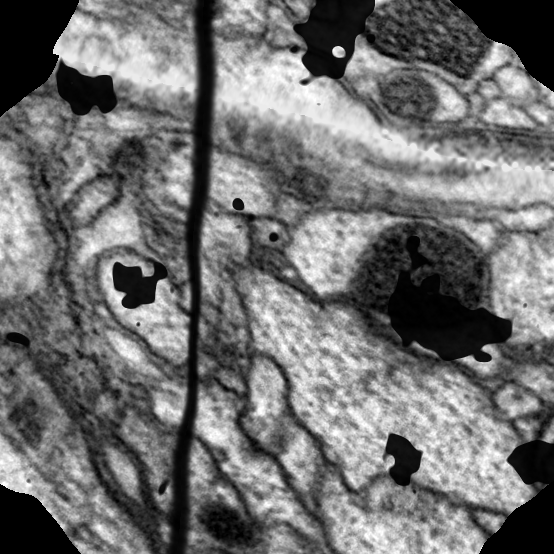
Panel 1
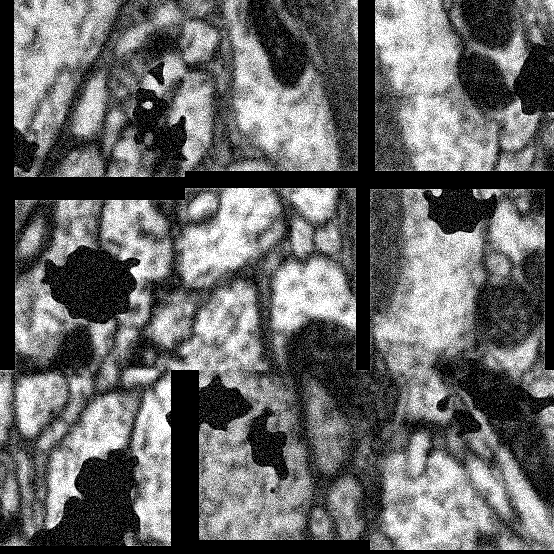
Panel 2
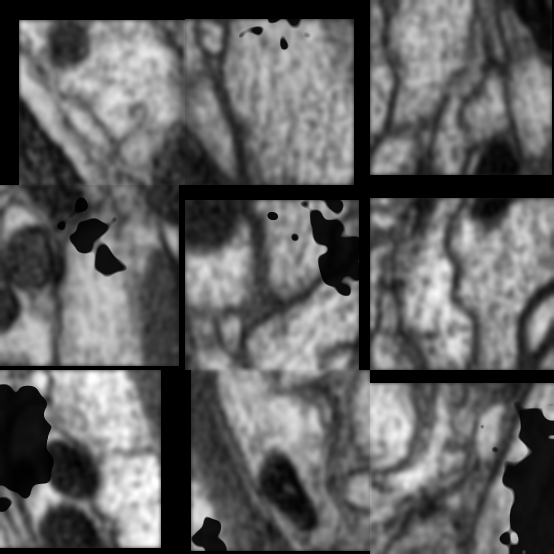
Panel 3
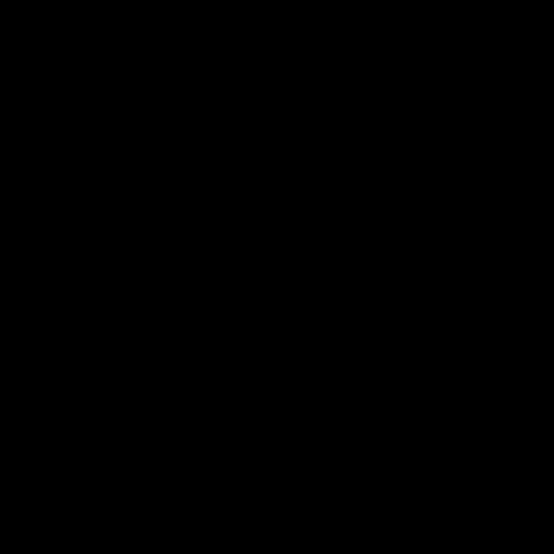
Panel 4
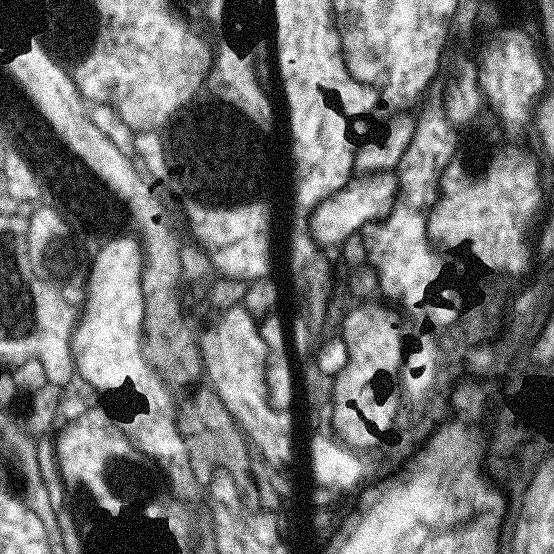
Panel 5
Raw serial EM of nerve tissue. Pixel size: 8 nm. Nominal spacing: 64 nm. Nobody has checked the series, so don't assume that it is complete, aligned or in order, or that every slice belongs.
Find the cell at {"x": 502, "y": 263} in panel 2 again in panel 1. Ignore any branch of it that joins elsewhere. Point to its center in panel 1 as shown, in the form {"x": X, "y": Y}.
{"x": 362, "y": 86}

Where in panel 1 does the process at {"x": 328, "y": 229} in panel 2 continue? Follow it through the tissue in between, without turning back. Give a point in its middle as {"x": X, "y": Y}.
{"x": 287, "y": 210}

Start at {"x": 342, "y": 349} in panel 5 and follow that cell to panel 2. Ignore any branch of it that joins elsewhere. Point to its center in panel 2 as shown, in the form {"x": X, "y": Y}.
{"x": 203, "y": 206}

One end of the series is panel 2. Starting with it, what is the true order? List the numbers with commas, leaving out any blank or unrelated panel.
2, 3, 1, 5

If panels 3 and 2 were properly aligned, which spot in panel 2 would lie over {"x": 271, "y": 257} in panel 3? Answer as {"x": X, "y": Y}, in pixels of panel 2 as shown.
{"x": 256, "y": 314}

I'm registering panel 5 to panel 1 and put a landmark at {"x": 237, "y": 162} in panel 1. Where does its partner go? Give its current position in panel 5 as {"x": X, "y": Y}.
{"x": 215, "y": 368}

